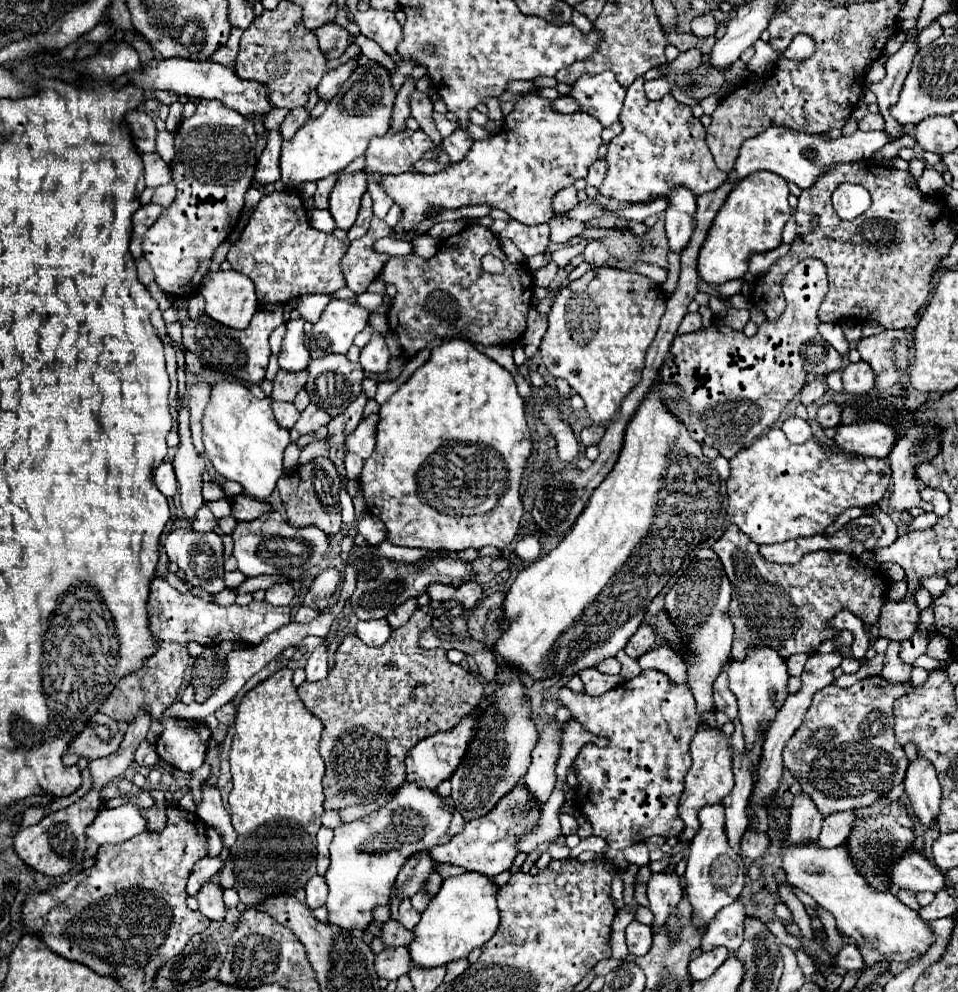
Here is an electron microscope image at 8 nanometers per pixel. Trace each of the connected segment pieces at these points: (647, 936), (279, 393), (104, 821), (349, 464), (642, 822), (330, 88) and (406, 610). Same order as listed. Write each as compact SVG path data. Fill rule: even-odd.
M633 920L627 930L625 930L625 936L627 936L627 946L629 946L629 952L633 956L645 956L651 948L651 928Z
M279 370L275 382L273 382L273 394L271 398L275 400L287 400L293 402L297 392L303 390L305 382L307 382L309 372L301 370L301 372L287 372L287 370Z
M129 802L111 810L103 808L87 828L87 838L103 846L125 842L141 832L147 832L147 820L141 814L141 806Z
M347 454L345 458L345 468L347 468L347 476L349 480L357 480L359 472L363 468L363 458L359 458L357 454Z
M643 670L637 678L623 682L601 696L575 694L562 687L559 700L573 712L585 730L609 740L605 748L593 742L585 744L575 758L579 778L579 786L575 788L575 806L593 824L593 834L605 838L611 850L625 850L637 842L645 842L649 836L679 836L685 828L679 818L679 796L683 792L685 774L691 768L689 744L699 722L689 686L675 686L665 674L657 670Z
M353 58L353 60L349 60L347 64L339 66L337 70L327 72L325 78L321 80L321 84L317 86L317 88L319 88L319 96L329 102L329 100L339 92L339 88L343 86L343 82L353 74L353 70L355 70L357 66L359 66L359 62Z
M407 600L405 604L397 606L385 620L387 620L387 624L389 624L393 630L397 630L397 628L401 628L401 626L411 618L411 614L415 612L415 608L417 608L417 600Z

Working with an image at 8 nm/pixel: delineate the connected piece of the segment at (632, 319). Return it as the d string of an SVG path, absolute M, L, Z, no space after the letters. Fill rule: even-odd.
M591 268L557 292L547 318L549 328L539 346L543 364L585 400L585 410L595 424L605 424L617 414L623 396L641 380L645 352L663 314L665 298L647 276Z

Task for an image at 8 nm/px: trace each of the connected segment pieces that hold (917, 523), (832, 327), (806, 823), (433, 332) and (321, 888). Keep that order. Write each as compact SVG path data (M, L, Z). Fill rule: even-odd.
M933 512L921 514L921 516L917 516L917 518L913 520L913 524L909 526L909 532L913 532L913 530L925 530L925 528L931 528L935 522L937 522L937 516L935 516Z
M819 324L819 336L823 340L827 340L839 354L847 354L849 352L849 342L843 336L843 330L839 328L839 324Z
M807 792L795 794L793 806L791 806L791 830L789 830L791 842L799 844L801 840L817 838L821 832L821 822L823 822L823 816L819 814L809 794Z
M473 224L461 234L441 242L431 260L419 256L393 256L381 276L385 284L397 286L397 296L387 312L389 328L399 336L403 356L413 358L435 338L463 338L483 346L513 344L527 328L533 298L533 276L527 268L511 264L499 250L489 228ZM493 254L503 260L505 276L483 272L481 258Z
M315 874L307 884L305 884L305 892L307 892L307 906L311 910L315 910L317 906L325 904L325 896L327 896L327 884L325 878Z

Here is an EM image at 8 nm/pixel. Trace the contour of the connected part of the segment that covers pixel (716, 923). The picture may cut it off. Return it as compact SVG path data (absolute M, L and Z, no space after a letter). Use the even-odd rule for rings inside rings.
M737 900L729 906L725 906L709 924L703 940L701 950L709 952L719 946L727 950L737 950L743 940L743 922L745 922L745 906Z

